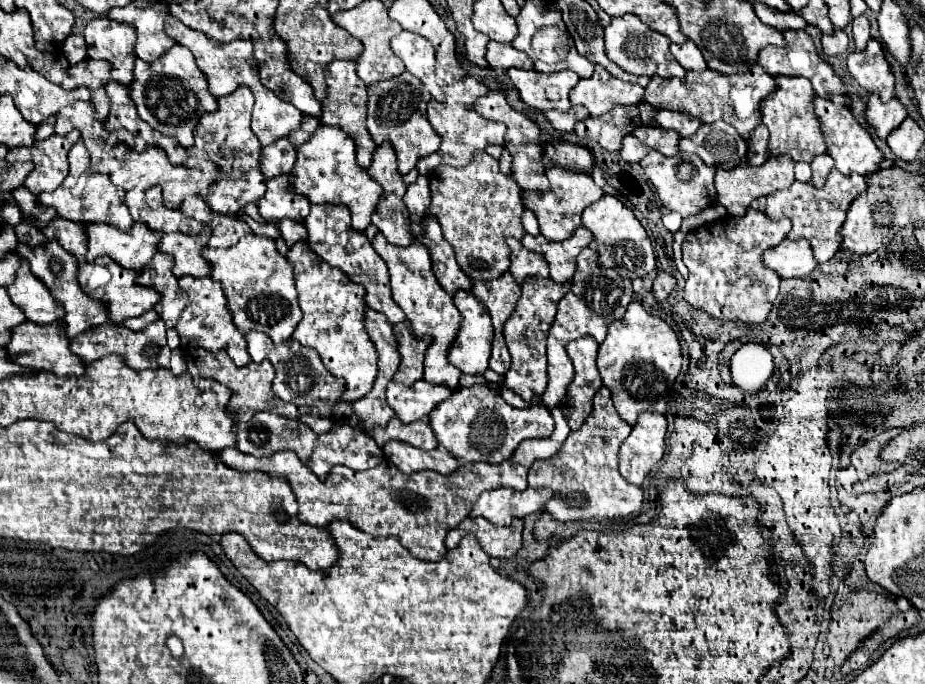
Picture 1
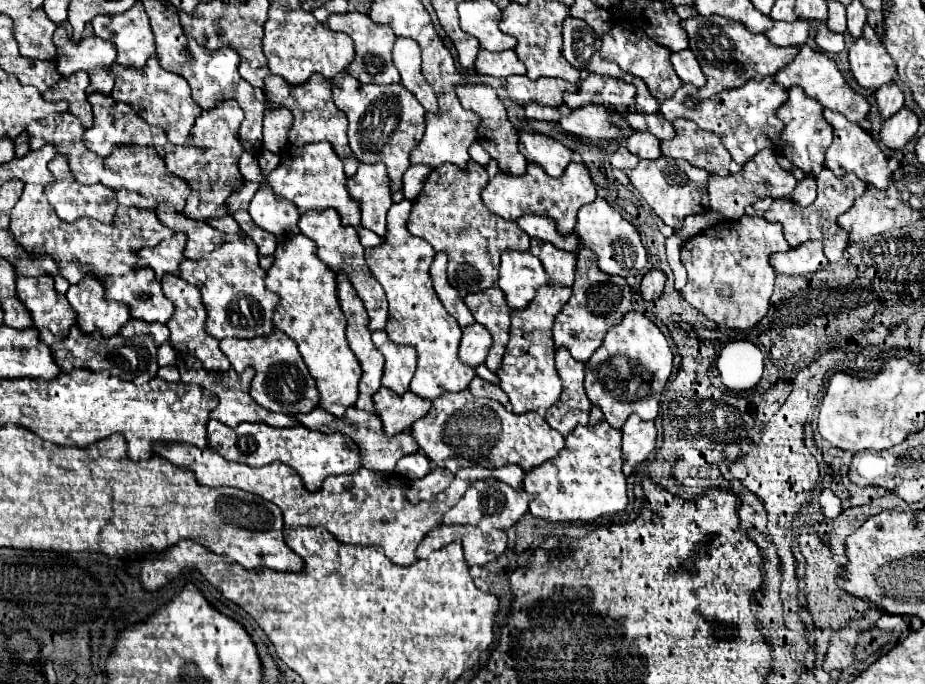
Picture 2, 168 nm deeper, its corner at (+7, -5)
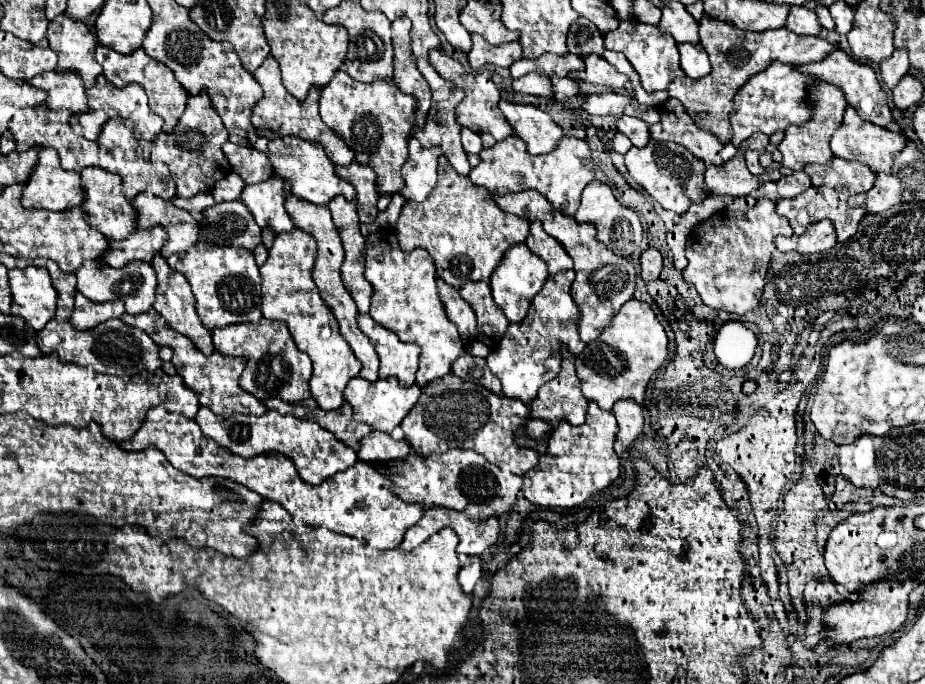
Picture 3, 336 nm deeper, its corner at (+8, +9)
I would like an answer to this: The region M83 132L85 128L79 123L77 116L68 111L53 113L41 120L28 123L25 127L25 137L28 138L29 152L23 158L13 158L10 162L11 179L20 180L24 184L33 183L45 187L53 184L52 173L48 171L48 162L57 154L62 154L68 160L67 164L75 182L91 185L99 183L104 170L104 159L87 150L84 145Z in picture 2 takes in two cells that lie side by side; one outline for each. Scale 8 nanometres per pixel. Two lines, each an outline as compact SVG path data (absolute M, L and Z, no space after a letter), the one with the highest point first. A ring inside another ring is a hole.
M68 111L62 113L53 113L41 120L28 123L25 127L25 137L28 138L29 151L38 151L44 145L51 145L56 149L57 154L62 154L68 160L67 164L75 182L79 184L91 185L99 183L101 173L104 170L104 159L101 156L87 150L84 145L83 132L85 128L79 123L77 116Z
M44 145L38 151L29 151L23 158L14 157L10 162L10 178L20 180L24 184L33 183L43 187L53 184L48 162L56 155L56 149L51 145Z

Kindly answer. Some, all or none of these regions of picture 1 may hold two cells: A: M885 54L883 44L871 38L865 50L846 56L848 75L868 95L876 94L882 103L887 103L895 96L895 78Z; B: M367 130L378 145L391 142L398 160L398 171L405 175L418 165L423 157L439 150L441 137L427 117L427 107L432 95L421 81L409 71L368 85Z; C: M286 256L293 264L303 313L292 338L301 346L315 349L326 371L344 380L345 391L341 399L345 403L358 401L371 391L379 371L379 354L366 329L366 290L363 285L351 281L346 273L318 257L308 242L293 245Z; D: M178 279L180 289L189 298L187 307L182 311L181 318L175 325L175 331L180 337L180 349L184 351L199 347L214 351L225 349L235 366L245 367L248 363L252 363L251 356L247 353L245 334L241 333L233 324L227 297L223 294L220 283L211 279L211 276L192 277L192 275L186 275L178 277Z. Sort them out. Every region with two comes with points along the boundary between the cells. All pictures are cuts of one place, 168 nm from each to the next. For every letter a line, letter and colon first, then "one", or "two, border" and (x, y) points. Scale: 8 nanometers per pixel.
A: one
B: one
C: one
D: one

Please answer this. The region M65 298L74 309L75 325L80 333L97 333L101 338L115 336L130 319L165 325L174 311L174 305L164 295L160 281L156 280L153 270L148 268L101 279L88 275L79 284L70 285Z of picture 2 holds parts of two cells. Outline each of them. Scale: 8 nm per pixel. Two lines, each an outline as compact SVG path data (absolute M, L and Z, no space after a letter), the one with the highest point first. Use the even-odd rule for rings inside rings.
M143 268L116 277L100 279L105 301L128 306L129 317L146 323L166 324L174 305L166 298L153 270Z
M94 275L84 277L79 284L70 285L65 298L74 309L75 325L81 334L97 333L101 338L112 337L131 319L128 306L105 301L104 288Z

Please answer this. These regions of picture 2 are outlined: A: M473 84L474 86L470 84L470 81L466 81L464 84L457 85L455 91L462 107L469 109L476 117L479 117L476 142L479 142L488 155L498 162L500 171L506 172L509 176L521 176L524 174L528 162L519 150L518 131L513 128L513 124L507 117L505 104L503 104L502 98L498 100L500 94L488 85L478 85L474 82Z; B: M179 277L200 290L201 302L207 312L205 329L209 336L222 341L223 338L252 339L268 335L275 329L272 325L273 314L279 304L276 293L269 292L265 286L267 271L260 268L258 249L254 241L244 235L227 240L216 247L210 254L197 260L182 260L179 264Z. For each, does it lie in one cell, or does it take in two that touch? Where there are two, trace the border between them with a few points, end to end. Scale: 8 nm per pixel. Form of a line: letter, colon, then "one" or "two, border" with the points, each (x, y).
A: one
B: one

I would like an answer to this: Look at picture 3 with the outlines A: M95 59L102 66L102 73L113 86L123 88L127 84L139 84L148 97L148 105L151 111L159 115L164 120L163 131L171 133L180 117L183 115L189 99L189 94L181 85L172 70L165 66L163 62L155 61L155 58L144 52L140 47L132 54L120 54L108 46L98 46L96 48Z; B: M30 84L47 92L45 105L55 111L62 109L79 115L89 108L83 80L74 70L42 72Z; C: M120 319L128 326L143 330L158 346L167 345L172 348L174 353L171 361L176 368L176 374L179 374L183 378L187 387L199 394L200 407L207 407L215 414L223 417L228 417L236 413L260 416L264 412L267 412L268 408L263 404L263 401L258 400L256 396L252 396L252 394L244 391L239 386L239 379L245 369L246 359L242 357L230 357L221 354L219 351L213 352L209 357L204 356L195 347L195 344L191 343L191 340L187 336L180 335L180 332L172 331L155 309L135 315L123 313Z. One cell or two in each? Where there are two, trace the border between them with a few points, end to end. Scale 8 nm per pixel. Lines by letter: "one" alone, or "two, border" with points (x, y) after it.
A: one
B: one
C: one

